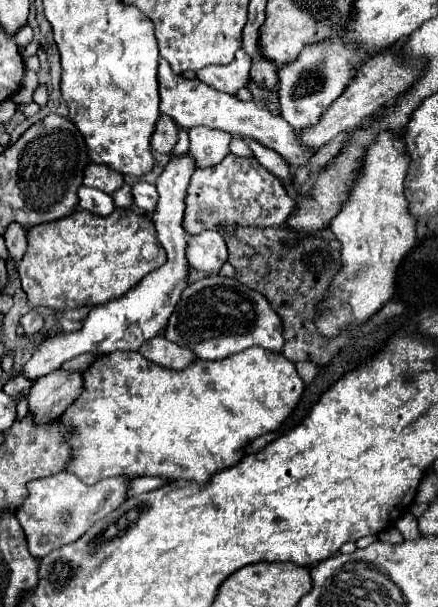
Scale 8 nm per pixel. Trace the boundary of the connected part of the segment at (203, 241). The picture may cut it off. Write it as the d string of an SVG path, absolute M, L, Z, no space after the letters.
M203 230L201 234L187 236L187 260L197 272L217 274L227 262L227 246L221 234Z

